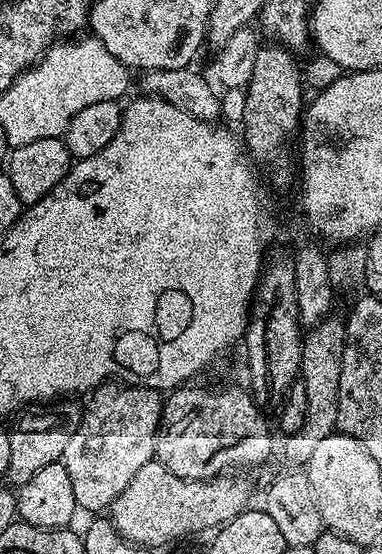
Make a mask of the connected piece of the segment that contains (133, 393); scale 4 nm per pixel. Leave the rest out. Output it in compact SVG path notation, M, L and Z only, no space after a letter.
M110 380L97 387L88 395L81 411L81 419L73 427L71 440L67 440L65 457L67 476L71 476L71 488L75 491L78 507L84 510L105 512L113 502L131 484L131 479L143 464L154 461L157 453L157 430L161 426L161 408L163 398L158 391L136 384L118 384Z

